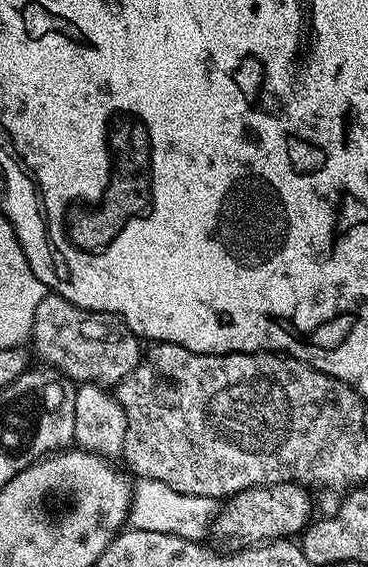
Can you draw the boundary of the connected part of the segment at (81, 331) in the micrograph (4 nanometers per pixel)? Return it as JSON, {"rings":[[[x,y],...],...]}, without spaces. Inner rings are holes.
{"rings":[[[47,292],[44,300],[40,300],[40,305],[36,308],[36,320],[32,331],[32,350],[37,361],[39,358],[42,361],[39,363],[60,371],[75,384],[121,382],[142,361],[144,346],[138,335],[132,333],[126,325],[119,325],[117,334],[102,322],[105,321],[92,316],[91,311],[81,310],[76,304],[64,300],[64,296]]]}

